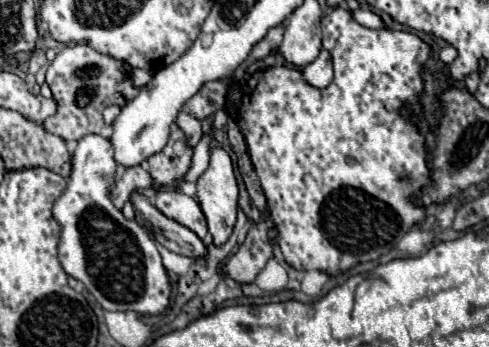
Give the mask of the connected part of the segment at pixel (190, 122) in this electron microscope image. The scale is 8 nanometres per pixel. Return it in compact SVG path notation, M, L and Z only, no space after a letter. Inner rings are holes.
M180 112L178 118L176 118L176 124L178 124L180 130L184 132L188 146L196 146L196 144L200 142L200 138L202 138L202 128L200 128L200 122L198 122L194 116L188 116L188 112Z

